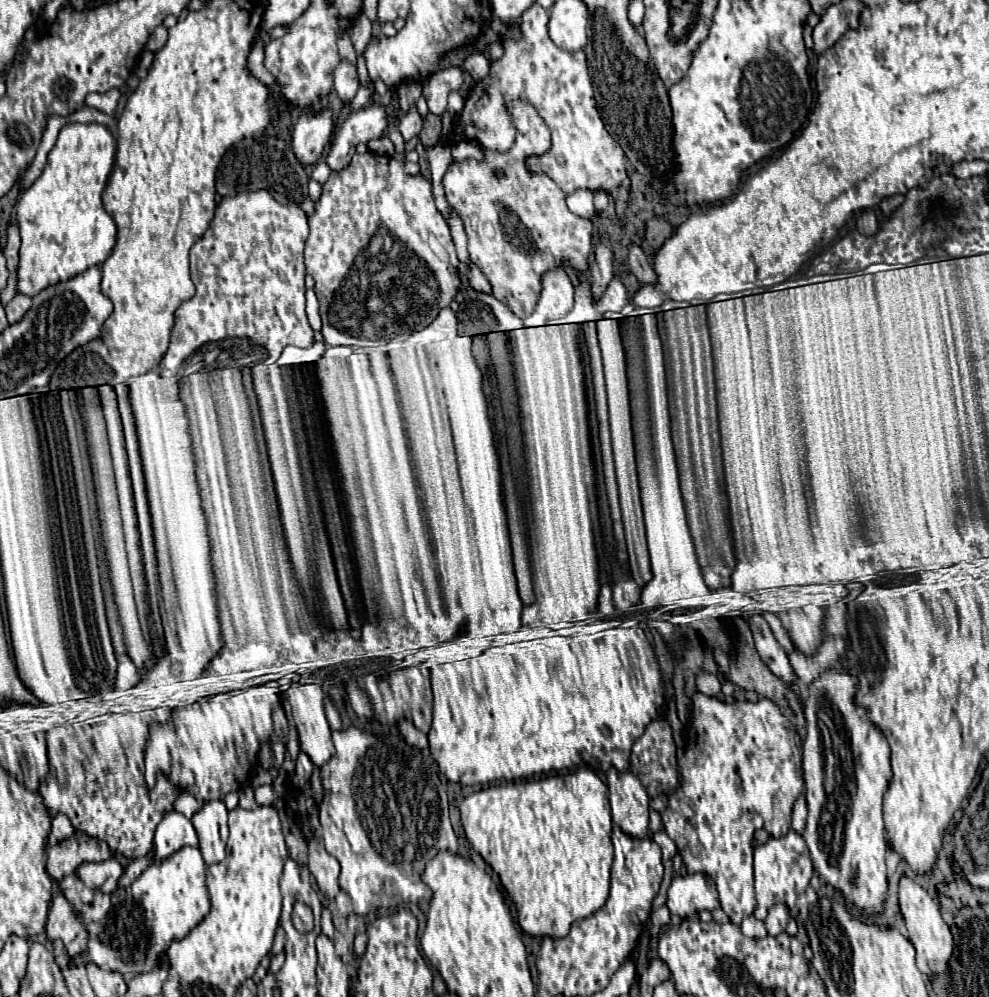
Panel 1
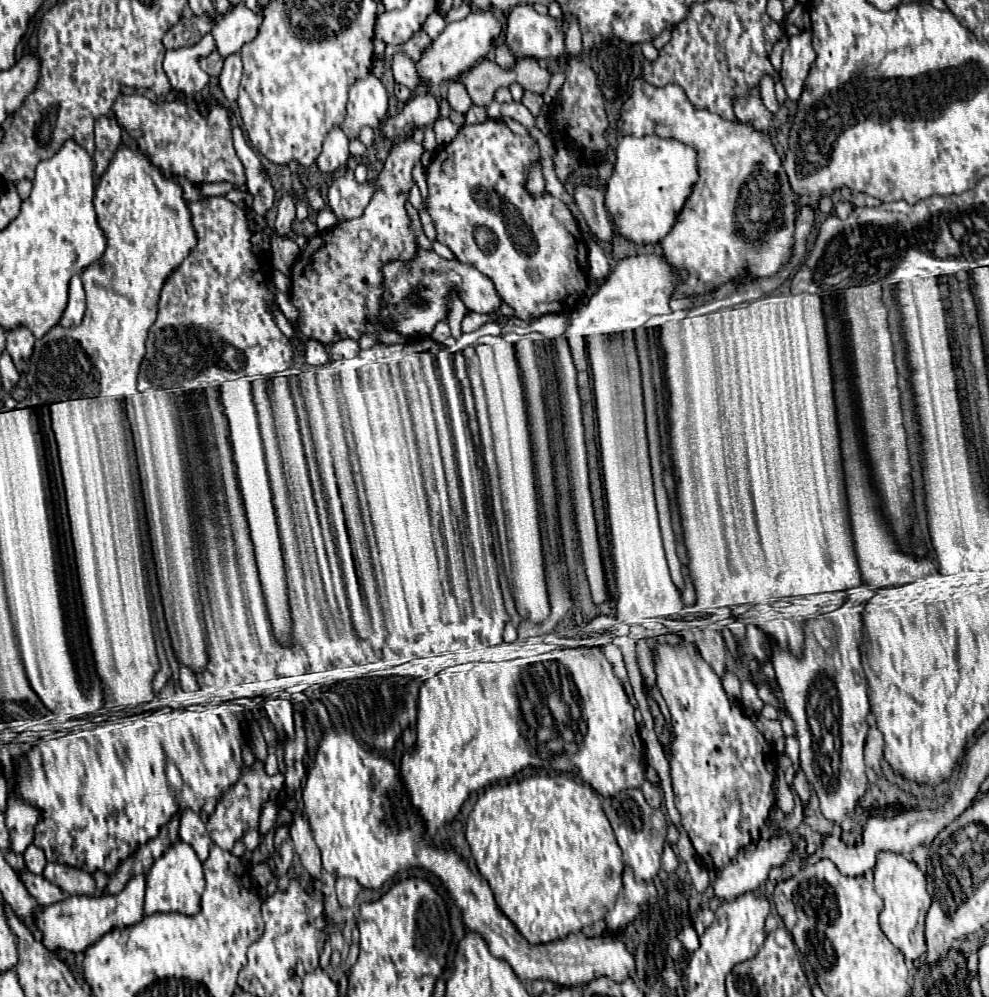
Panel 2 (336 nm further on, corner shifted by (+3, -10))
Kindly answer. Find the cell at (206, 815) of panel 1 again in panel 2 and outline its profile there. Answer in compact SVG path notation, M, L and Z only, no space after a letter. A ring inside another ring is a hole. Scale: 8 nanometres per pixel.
M184 811L180 819L180 839L196 851L200 861L208 859L210 835L206 835L206 825L198 815L194 815L194 811Z

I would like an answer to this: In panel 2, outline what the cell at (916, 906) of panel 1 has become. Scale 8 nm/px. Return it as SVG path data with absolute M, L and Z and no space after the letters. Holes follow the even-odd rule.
M880 853L878 863L874 867L874 885L878 895L884 899L884 911L880 913L880 927L884 935L894 947L902 951L908 961L918 961L926 953L924 919L932 903L926 891L924 873L912 861L906 861L902 855Z

